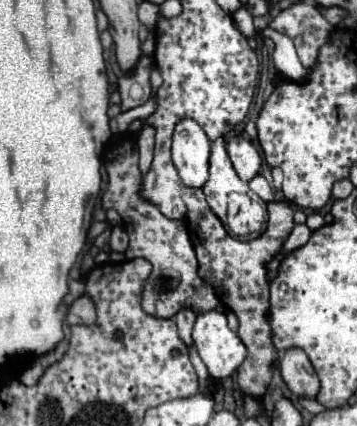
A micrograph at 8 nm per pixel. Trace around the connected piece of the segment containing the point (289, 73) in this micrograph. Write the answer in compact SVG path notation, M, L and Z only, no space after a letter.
M266 29L264 31L266 37L270 37L274 41L274 67L276 67L276 73L288 81L294 81L294 83L306 83L308 81L308 69L302 67L298 55L296 55L296 49L294 49L294 43L290 41L290 37L274 31L274 29Z

